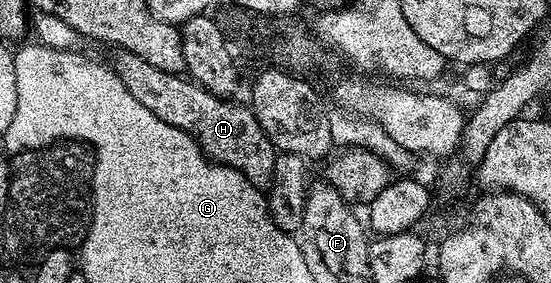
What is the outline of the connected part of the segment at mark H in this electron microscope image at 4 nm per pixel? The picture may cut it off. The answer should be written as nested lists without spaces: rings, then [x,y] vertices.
[[[119,48],[114,51],[114,54],[113,69],[115,74],[121,80],[121,84],[125,84],[125,88],[129,88],[129,92],[133,92],[133,96],[137,96],[137,104],[145,104],[145,108],[149,108],[149,112],[153,112],[153,116],[157,116],[161,120],[165,120],[167,124],[173,124],[190,134],[198,142],[199,149],[211,161],[241,172],[254,186],[263,188],[270,183],[275,176],[277,151],[269,140],[269,136],[265,136],[261,124],[257,124],[255,113],[251,109],[246,105],[238,106],[238,101],[213,96],[204,86],[183,74],[170,74],[161,68],[153,68],[153,64],[149,64],[149,60],[141,60],[141,56],[137,56],[133,52]]]

